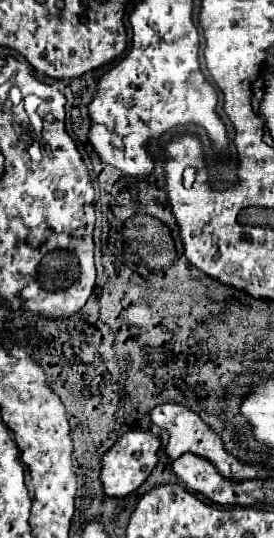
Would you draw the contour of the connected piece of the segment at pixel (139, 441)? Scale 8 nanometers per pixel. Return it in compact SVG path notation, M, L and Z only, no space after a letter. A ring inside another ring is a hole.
M132 430L126 432L106 454L104 454L104 466L102 466L102 486L104 492L108 496L128 496L130 492L134 492L136 488L140 488L140 484L150 476L150 472L156 468L158 464L158 450L162 446L162 440L158 436L154 436L150 430Z

